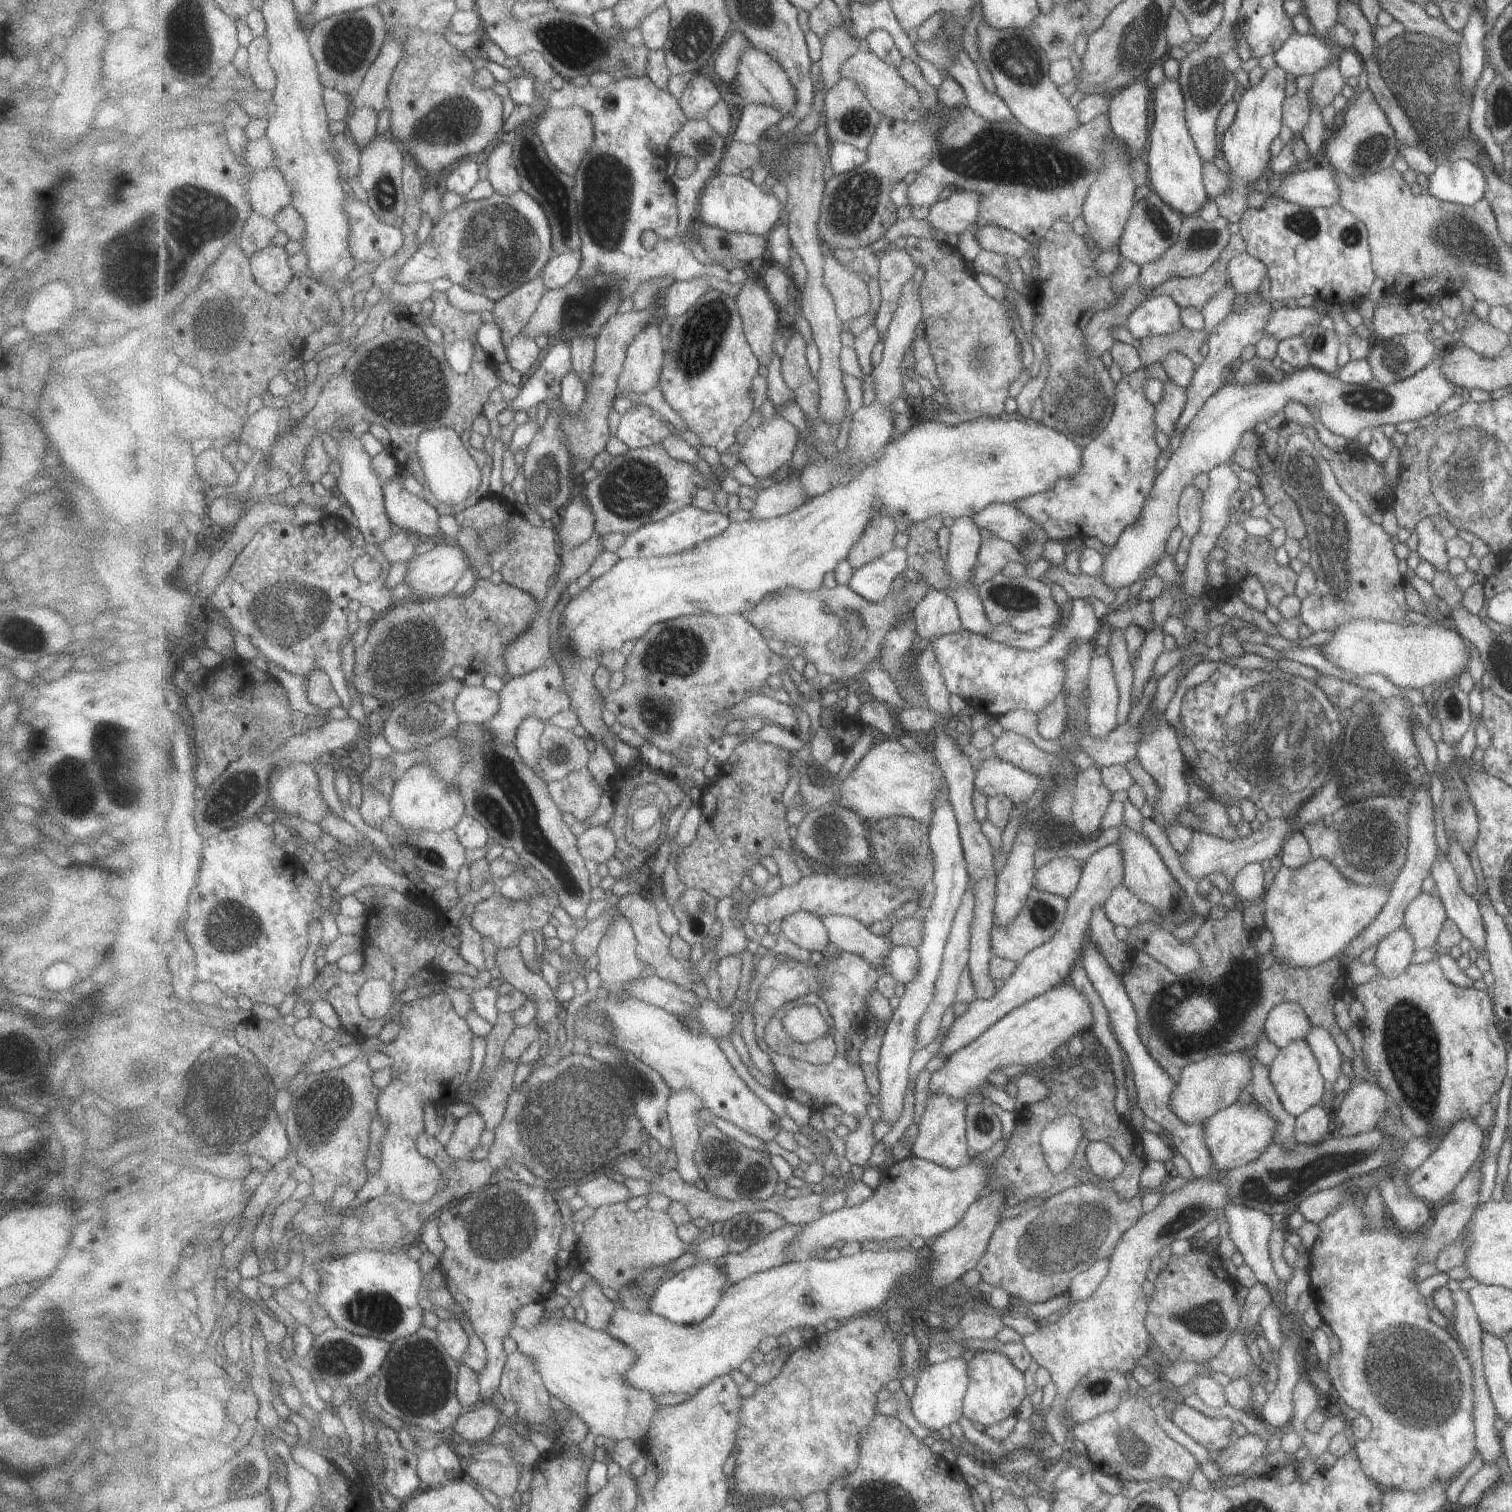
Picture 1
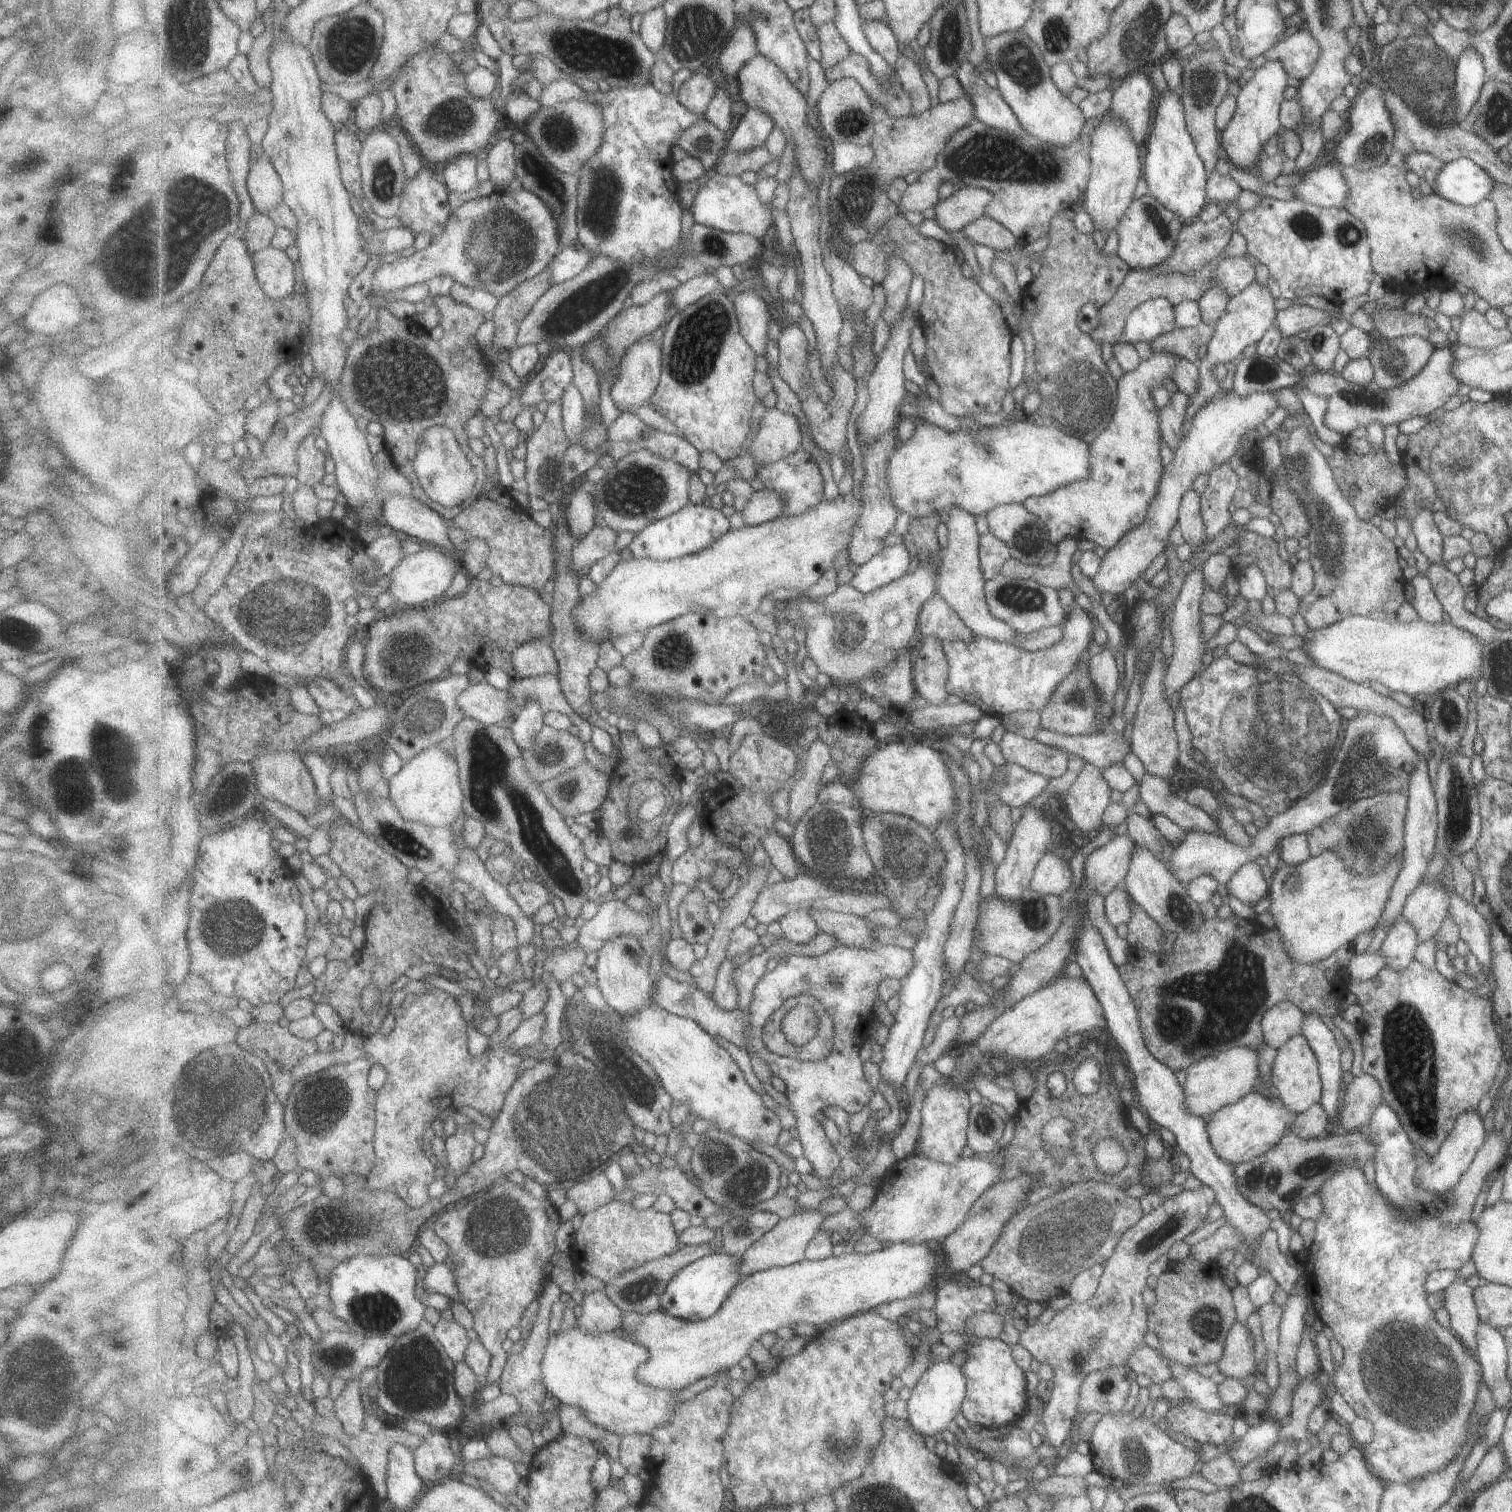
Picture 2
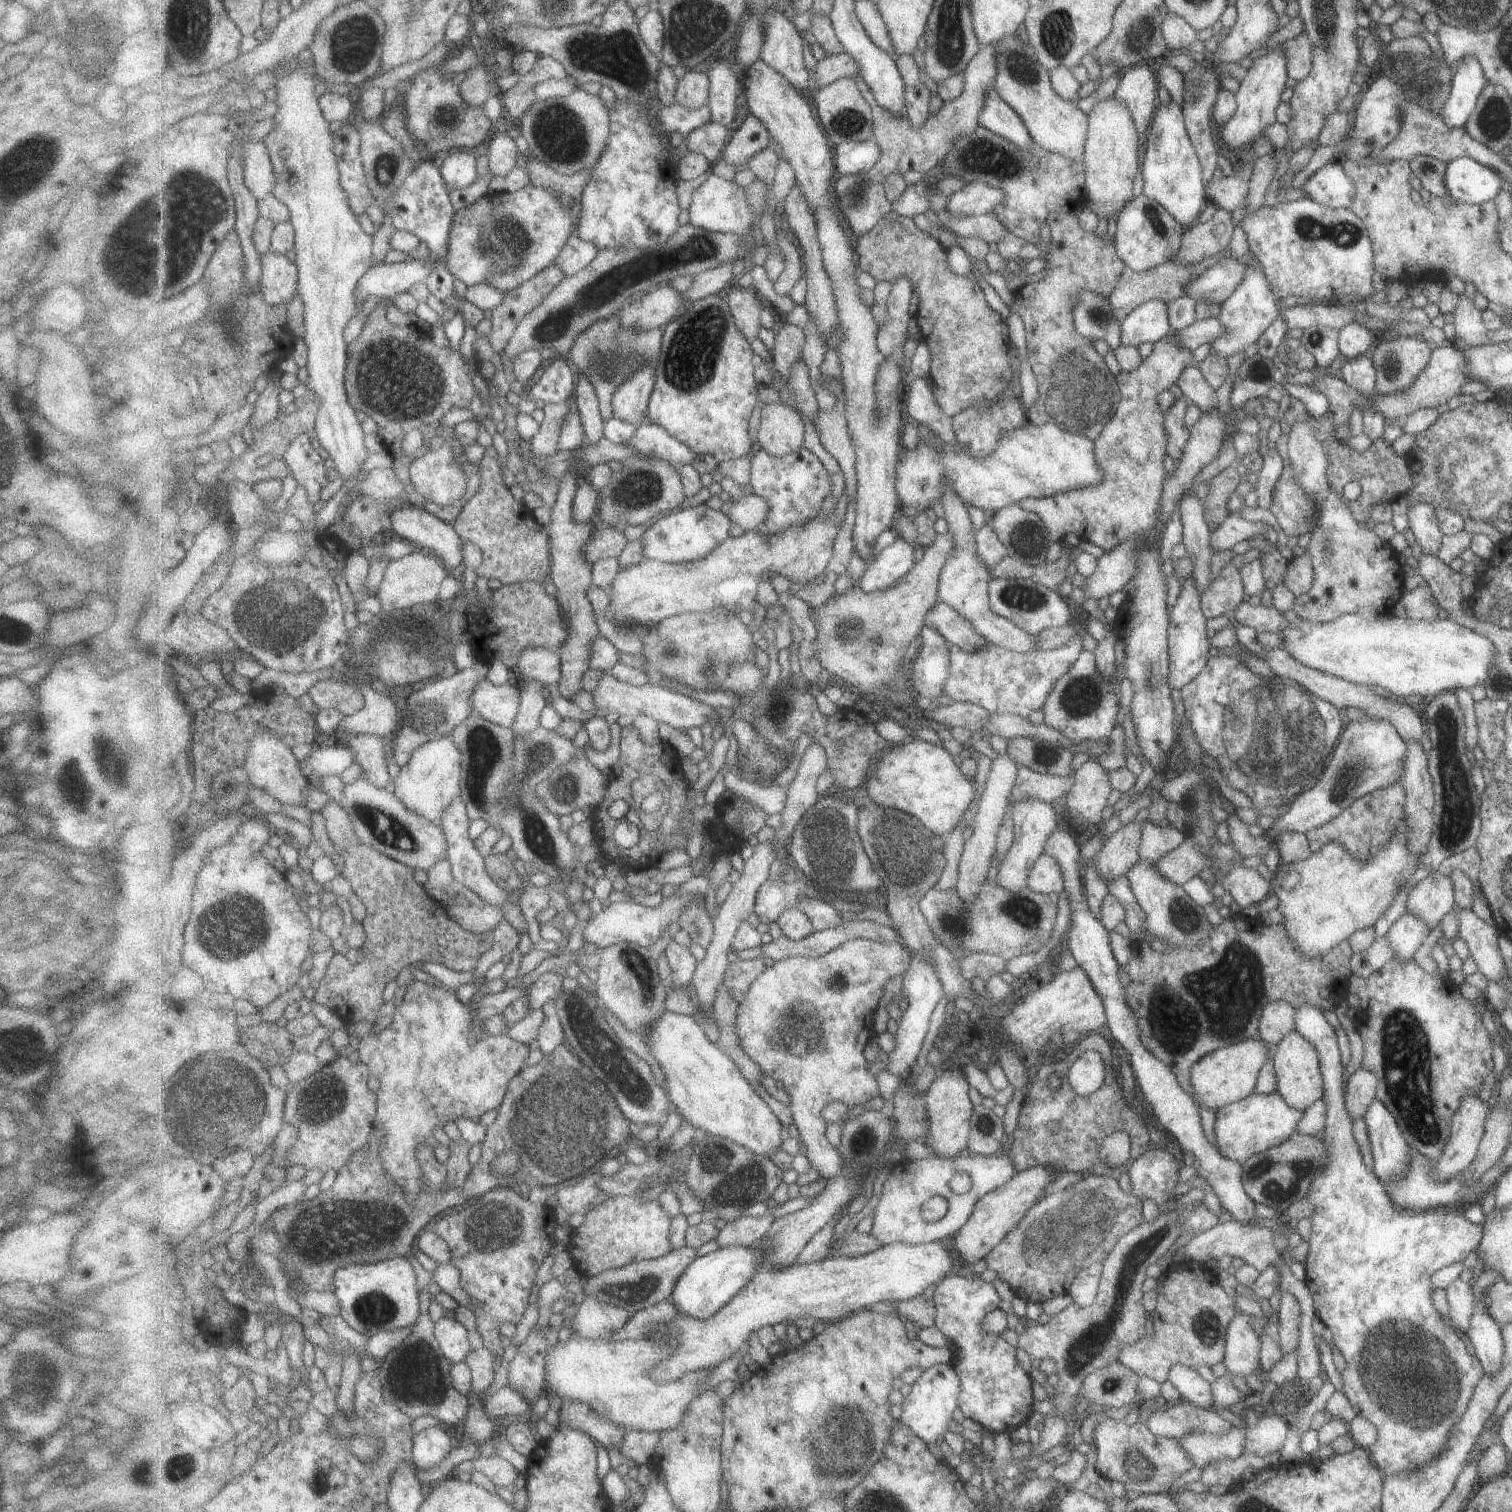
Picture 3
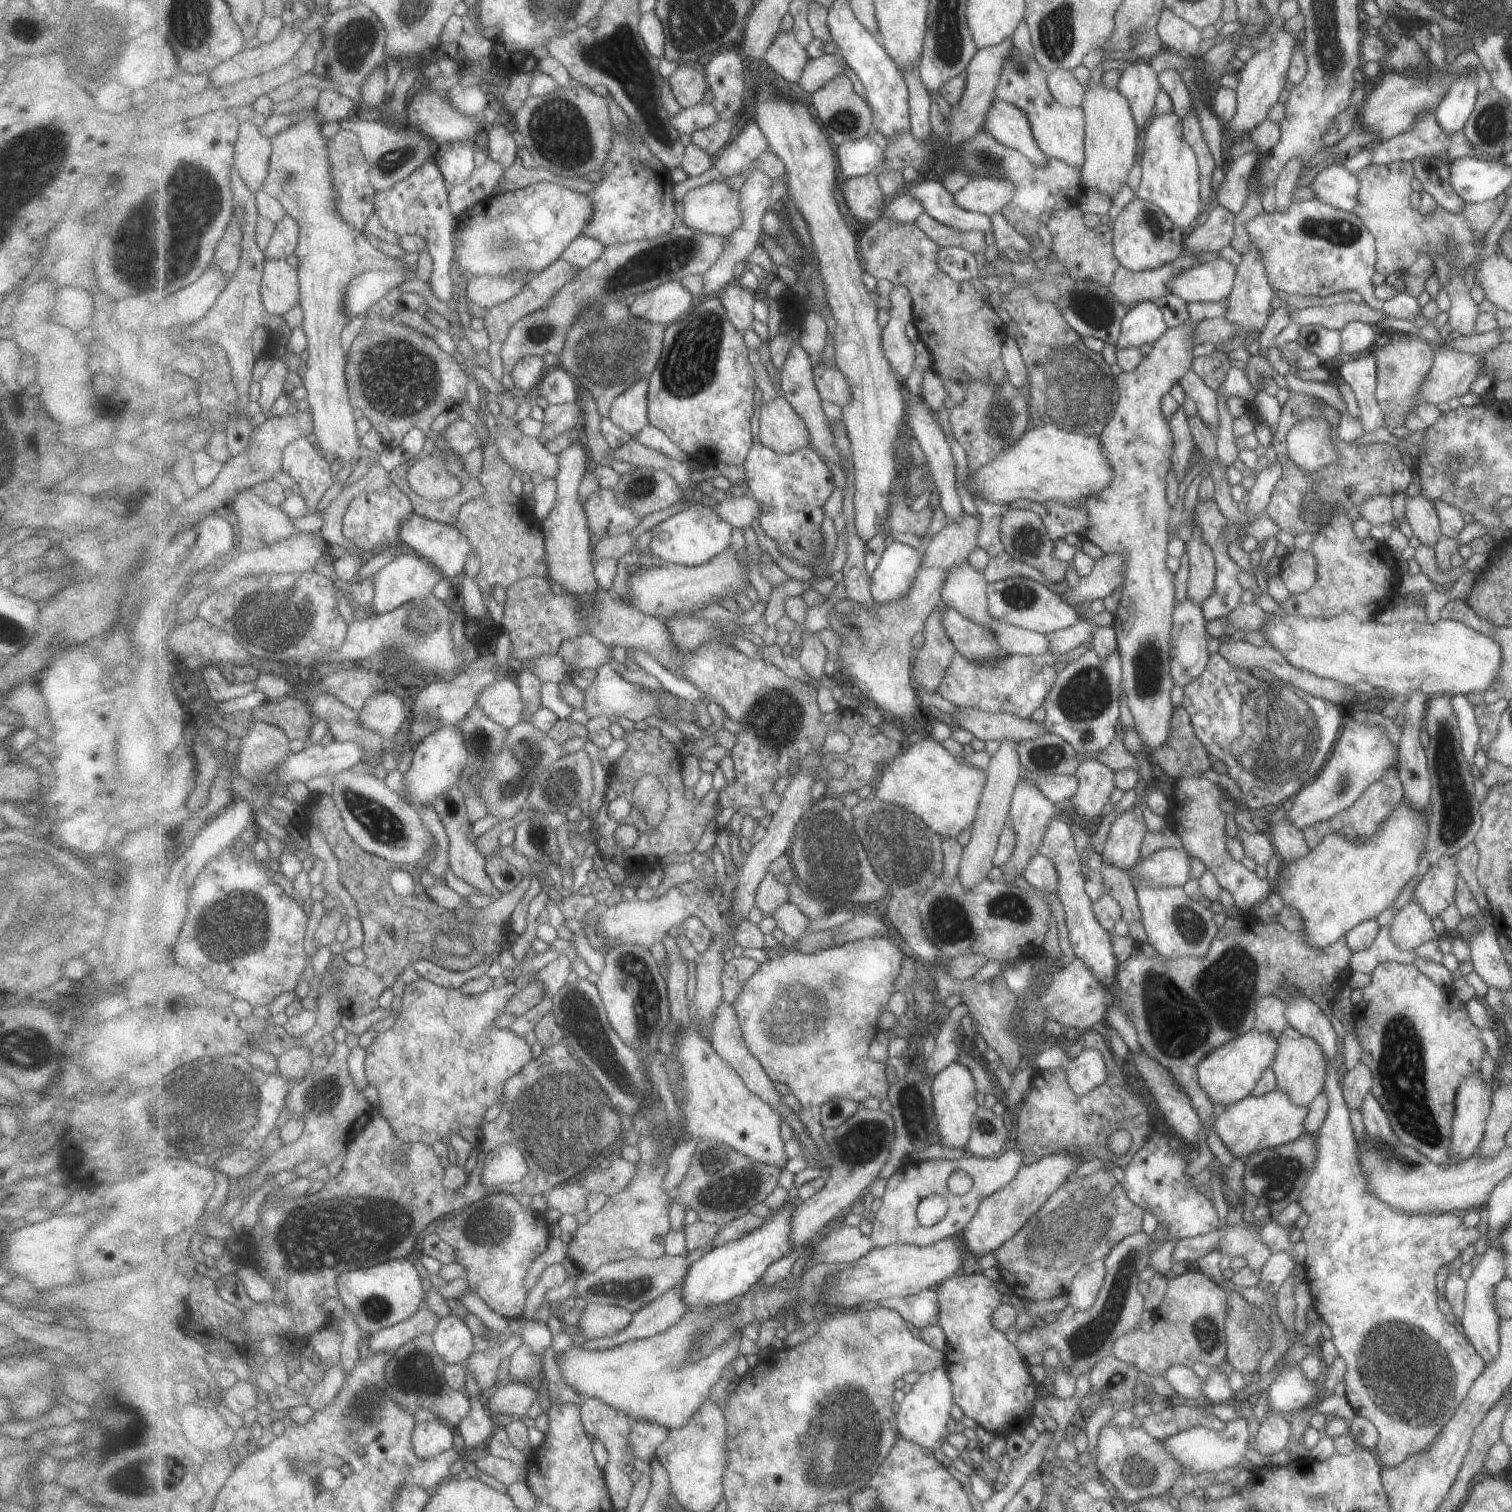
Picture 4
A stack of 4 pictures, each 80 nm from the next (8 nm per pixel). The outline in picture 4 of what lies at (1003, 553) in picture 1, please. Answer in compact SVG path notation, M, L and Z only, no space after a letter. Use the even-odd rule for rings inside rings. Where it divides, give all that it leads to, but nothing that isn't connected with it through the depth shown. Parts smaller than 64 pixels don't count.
M975 496L975 504L981 518L981 530L979 530L979 547L987 550L991 557L999 556L1006 552L1006 547L1001 539L1001 522L1003 516L1012 509L1012 504L995 504L981 496Z

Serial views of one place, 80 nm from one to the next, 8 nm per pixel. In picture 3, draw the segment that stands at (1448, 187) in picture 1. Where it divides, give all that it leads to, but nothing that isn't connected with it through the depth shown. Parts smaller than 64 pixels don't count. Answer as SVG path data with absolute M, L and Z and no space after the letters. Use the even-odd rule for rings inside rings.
M1466 157L1446 164L1443 181L1449 198L1460 204L1481 204L1493 199L1504 187L1495 170Z

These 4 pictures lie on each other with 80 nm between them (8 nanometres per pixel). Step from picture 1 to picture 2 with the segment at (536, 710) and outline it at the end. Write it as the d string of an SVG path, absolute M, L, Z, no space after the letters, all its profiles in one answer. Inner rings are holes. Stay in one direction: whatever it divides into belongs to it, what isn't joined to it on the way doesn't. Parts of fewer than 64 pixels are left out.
M545 674L545 676L535 678L527 677L512 680L509 686L511 718L502 726L511 729L518 712L529 700L537 700L544 713L558 711L568 715L574 712L569 700L563 696L558 676L558 674Z

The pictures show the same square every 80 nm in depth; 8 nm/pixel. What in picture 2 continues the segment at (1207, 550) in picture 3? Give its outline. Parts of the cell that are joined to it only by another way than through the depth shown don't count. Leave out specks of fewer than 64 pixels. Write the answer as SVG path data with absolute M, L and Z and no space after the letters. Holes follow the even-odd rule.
M1192 489L1187 490L1178 505L1176 515L1178 530L1181 532L1183 541L1192 549L1201 549L1205 532L1203 532L1203 522L1200 516L1200 496Z

